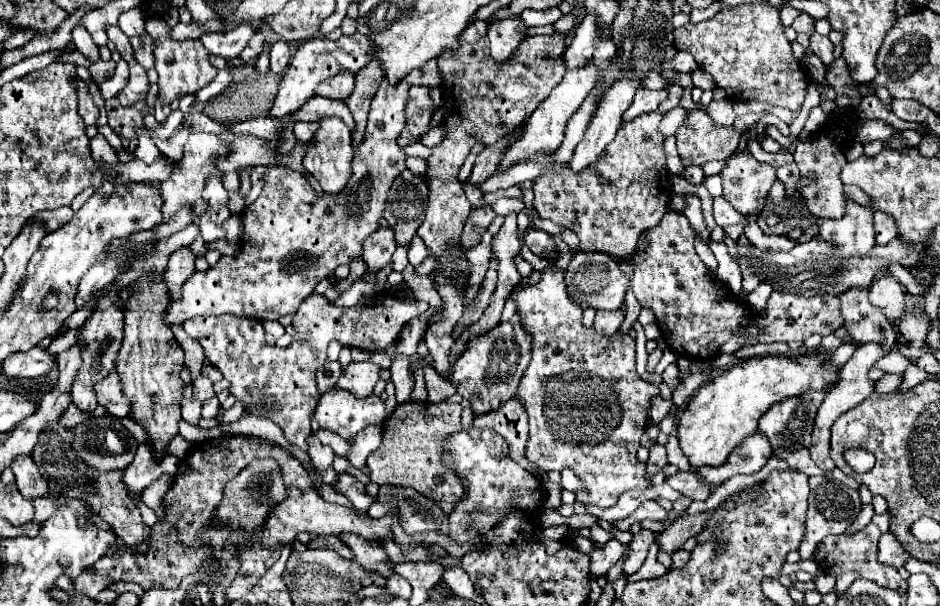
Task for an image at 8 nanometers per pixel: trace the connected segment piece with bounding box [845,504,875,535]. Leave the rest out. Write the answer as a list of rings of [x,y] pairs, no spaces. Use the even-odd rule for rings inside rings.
[[[872,504],[863,505],[861,512],[857,515],[857,518],[851,523],[848,529],[845,531],[846,535],[851,535],[852,533],[862,530],[865,528],[871,521],[875,512],[873,510]]]

